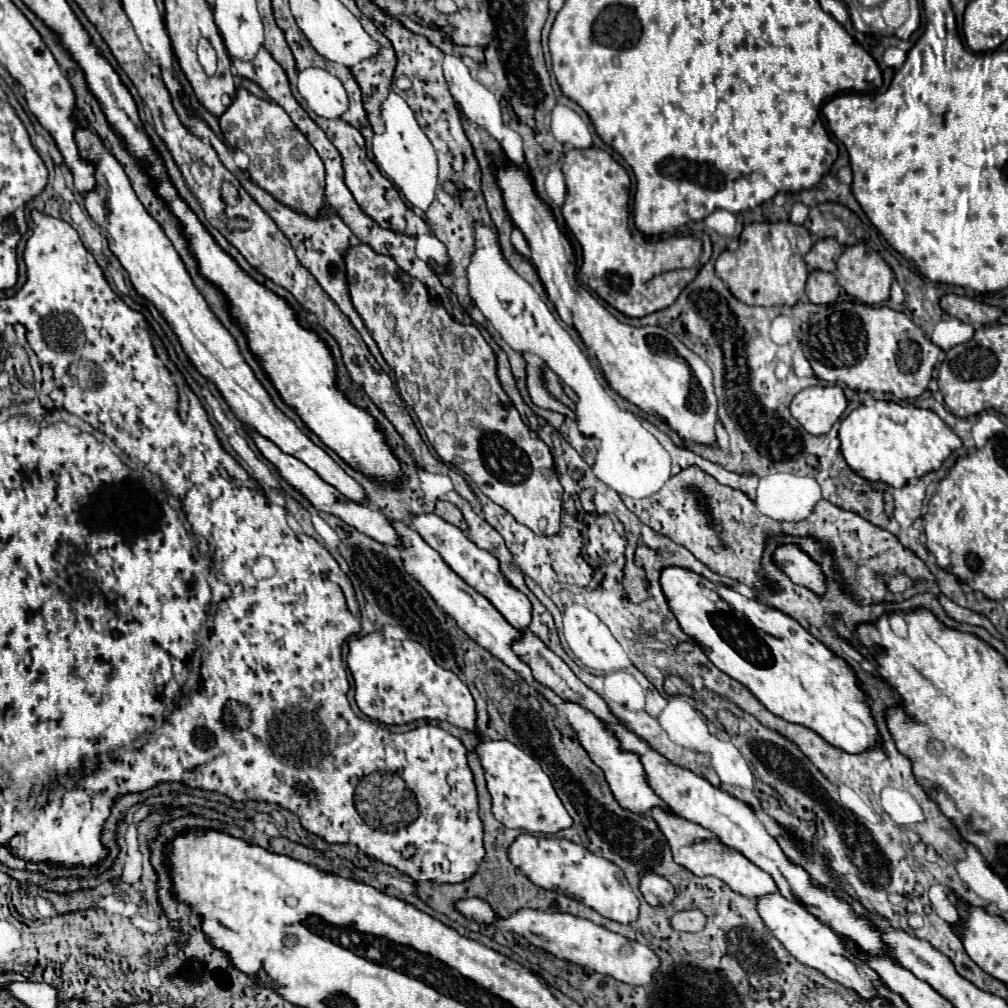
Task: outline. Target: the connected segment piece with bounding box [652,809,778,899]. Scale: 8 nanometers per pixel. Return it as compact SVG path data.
M652 809L652 817L658 823L658 827L664 831L664 835L672 847L674 861L680 863L682 867L686 867L688 871L692 871L694 875L698 875L698 877L714 875L714 877L722 879L732 891L736 891L748 899L758 899L758 897L778 893L774 879L766 871L762 871L752 861L748 861L740 851L724 845L720 839L716 839L716 835L712 835L712 831L708 831L696 823L690 823L684 817L664 813L660 809Z

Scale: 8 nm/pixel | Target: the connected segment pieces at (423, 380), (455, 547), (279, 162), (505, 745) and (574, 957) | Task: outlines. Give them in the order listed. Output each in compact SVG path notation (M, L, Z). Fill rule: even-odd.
M360 243L348 247L344 265L354 309L362 317L366 329L370 329L384 361L394 371L402 399L408 397L408 403L414 403L414 411L440 459L466 473L488 499L512 513L518 523L530 527L536 535L558 535L564 489L554 467L554 457L548 445L524 425L516 407L504 393L496 377L494 351L484 341L478 327L456 323L444 311L440 299L430 295L424 283L404 273L392 257L376 253L370 245Z
M432 513L430 515L418 515L418 517L414 517L412 519L412 527L416 527L416 531L420 533L420 537L432 549L436 549L442 555L442 559L446 561L446 565L454 573L458 573L470 587L474 587L480 595L484 595L504 615L504 619L510 625L514 625L518 629L528 629L530 627L530 623L532 623L532 605L530 605L528 597L524 593L520 593L518 589L514 589L508 583L508 579L504 577L504 573L500 569L500 561L492 553L476 547L476 543L472 543L462 529L458 529L458 527L442 521L440 517L436 517Z
M238 87L232 105L220 117L220 129L230 147L248 155L248 173L252 181L270 193L282 205L312 219L324 217L324 163L288 113L272 101L264 101L244 87Z
M484 741L478 745L478 755L486 771L488 791L492 795L492 813L502 825L540 833L556 833L572 825L572 819L558 799L548 775L530 755L508 741Z
M476 897L460 901L456 907L462 915L466 915L474 921L494 923L496 927L500 927L504 931L514 931L514 933L526 937L532 945L536 945L560 959L568 959L572 963L594 969L596 973L610 975L622 983L650 985L654 979L654 971L660 967L658 955L650 947L646 947L638 941L632 941L628 937L622 937L614 931L608 931L588 919L580 919L580 917L574 917L568 913L546 913L546 911L536 911L536 909L524 909L524 911L510 915L508 919L496 919L492 907L486 901L476 899Z

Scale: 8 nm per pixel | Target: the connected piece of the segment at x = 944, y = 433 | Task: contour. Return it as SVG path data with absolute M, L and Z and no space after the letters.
M894 401L860 405L840 423L838 437L842 455L854 473L892 487L902 487L914 477L936 471L954 449L962 447L960 437L934 411Z

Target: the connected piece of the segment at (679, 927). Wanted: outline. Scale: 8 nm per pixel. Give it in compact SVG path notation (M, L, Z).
M688 909L688 911L680 911L672 917L670 925L674 925L676 931L702 931L706 925L706 915L700 909Z

